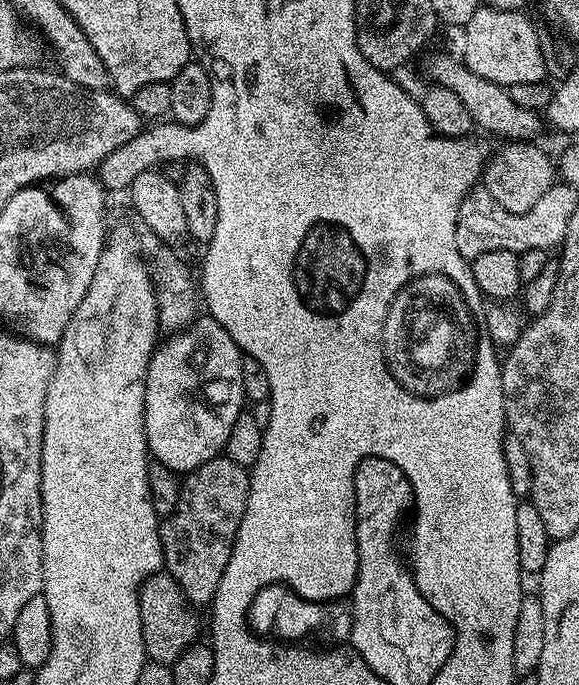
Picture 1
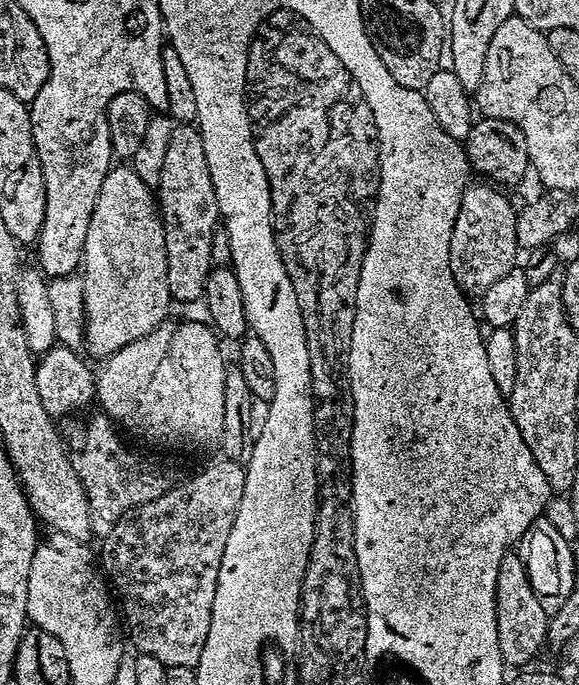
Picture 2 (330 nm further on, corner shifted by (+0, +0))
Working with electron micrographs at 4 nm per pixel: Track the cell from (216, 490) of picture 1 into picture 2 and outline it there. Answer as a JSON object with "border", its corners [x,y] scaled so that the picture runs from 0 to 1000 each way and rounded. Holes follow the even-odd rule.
{"border":[[[373,669],[368,677],[335,691],[326,701],[299,705],[287,721],[225,745],[195,771],[185,772],[181,782],[187,784],[173,806],[169,800],[169,823],[199,869],[209,870],[204,882],[211,889],[211,905],[226,945],[230,940],[237,953],[273,961],[287,975],[337,975],[349,961],[349,943],[356,943],[356,926],[363,926],[383,803],[390,803],[390,790],[397,787],[397,774],[423,715],[423,679]]]}

